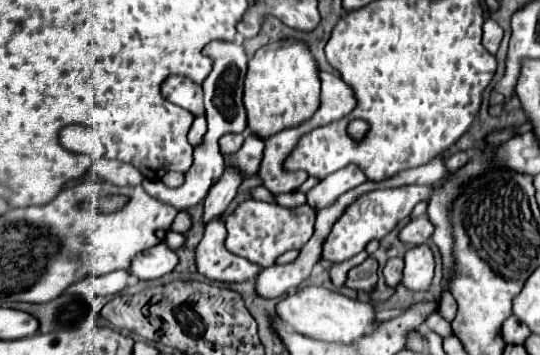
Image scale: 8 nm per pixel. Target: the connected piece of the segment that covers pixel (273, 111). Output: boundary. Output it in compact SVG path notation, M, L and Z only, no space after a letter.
M281 38L259 48L249 60L249 70L245 76L243 104L247 108L249 130L267 140L267 136L311 118L319 108L319 72L321 68L303 40Z

